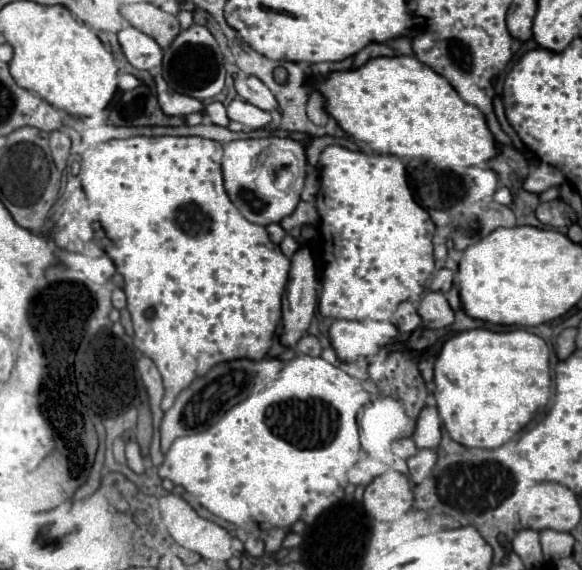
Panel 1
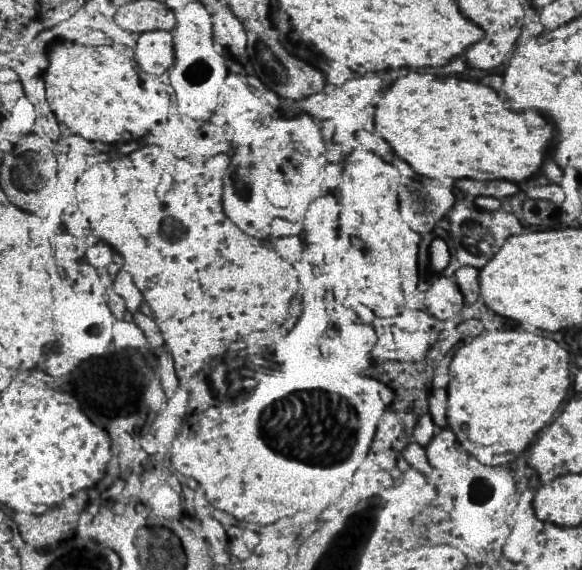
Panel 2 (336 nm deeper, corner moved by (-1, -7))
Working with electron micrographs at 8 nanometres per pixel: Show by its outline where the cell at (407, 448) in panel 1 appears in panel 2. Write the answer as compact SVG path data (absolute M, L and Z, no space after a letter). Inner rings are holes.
M423 415L421 421L417 423L417 427L413 429L413 441L415 441L417 445L425 447L425 445L429 443L429 439L431 439L431 435L433 435L435 431L437 431L437 427L431 423L429 415Z

